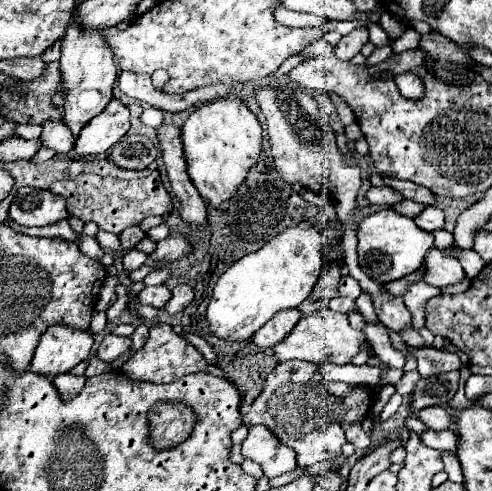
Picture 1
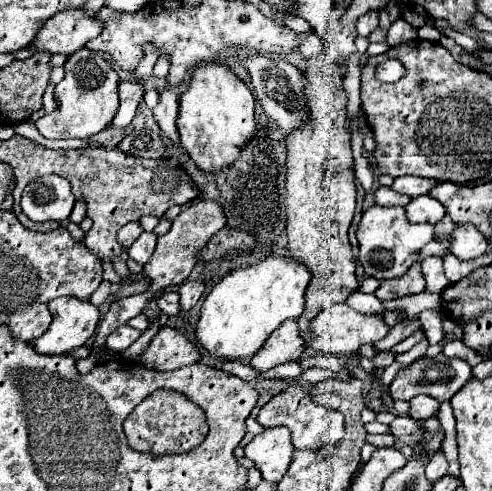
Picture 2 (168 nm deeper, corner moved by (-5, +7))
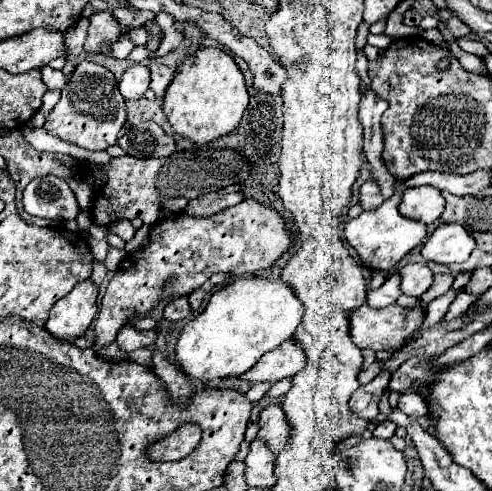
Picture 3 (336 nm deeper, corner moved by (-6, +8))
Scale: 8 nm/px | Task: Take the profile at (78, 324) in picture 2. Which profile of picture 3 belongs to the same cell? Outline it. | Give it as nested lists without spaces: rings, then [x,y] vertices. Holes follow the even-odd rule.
[[[88,278],[78,282],[72,292],[60,298],[46,320],[46,330],[58,340],[74,340],[82,336],[98,312],[98,286]]]

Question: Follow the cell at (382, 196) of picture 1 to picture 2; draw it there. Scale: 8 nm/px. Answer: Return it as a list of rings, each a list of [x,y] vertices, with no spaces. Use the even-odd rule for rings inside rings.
[[[405,175],[405,177],[397,177],[393,181],[393,191],[397,193],[405,193],[409,197],[419,197],[425,195],[431,187],[433,187],[433,179],[423,179],[423,177],[413,177],[413,175]]]

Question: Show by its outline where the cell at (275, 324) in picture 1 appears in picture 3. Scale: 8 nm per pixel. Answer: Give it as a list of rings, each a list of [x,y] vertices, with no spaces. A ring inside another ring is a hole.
[[[290,338],[282,346],[266,352],[262,356],[262,360],[258,360],[254,364],[254,368],[250,368],[250,372],[246,372],[242,376],[242,380],[250,382],[250,384],[280,382],[280,380],[292,378],[296,372],[300,372],[304,368],[304,364],[306,364],[306,356],[302,356],[302,348]]]

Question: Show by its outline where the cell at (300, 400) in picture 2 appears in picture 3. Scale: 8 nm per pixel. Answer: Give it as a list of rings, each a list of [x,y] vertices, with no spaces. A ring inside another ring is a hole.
[[[276,404],[266,406],[260,412],[258,426],[260,426],[260,430],[256,434],[256,440],[266,442],[270,452],[278,454],[286,446],[286,440],[290,436],[290,426],[286,422],[286,416],[284,416],[282,408],[276,406]]]

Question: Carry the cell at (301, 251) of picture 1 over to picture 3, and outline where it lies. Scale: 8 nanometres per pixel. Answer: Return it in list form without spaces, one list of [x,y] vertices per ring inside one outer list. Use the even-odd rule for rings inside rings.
[[[238,278],[234,284],[212,294],[206,310],[182,328],[176,342],[176,362],[196,386],[206,386],[214,378],[242,376],[262,354],[288,340],[300,320],[302,302],[282,280]]]

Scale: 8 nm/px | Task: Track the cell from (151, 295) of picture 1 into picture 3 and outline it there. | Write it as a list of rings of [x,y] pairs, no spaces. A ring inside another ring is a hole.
[[[186,296],[174,298],[174,300],[166,306],[166,310],[164,310],[164,318],[170,320],[170,322],[184,320],[188,314],[190,314],[190,304],[188,304],[188,298],[186,298]]]

